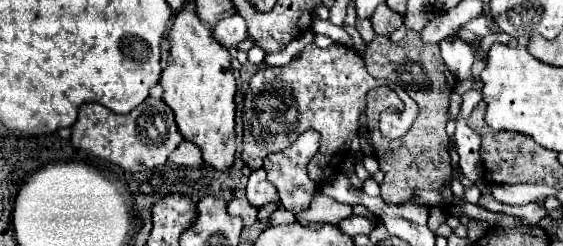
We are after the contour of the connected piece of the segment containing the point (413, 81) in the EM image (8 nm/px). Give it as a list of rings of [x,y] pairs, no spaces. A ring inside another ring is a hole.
[[[408,30],[408,34],[392,42],[388,36],[376,36],[366,50],[366,66],[374,78],[386,78],[402,88],[416,100],[418,116],[402,138],[386,140],[378,124],[366,122],[370,138],[376,146],[376,158],[380,162],[380,170],[384,172],[384,182],[380,186],[382,198],[386,204],[400,204],[408,200],[414,190],[438,190],[444,180],[450,178],[450,154],[448,154],[448,134],[446,134],[446,120],[448,120],[448,96],[454,90],[456,76],[448,70],[440,56],[438,44],[422,42],[420,32]]]

